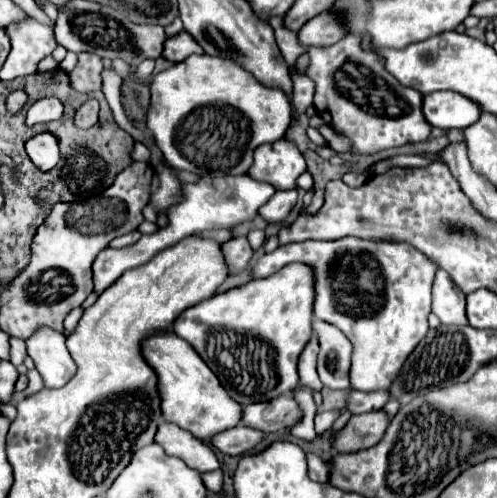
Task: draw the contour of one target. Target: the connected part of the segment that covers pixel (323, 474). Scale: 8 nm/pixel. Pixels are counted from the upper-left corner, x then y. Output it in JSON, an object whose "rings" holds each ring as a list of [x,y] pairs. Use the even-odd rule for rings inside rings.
{"rings":[[[307,454],[307,466],[309,466],[309,478],[317,482],[327,482],[329,478],[329,466],[323,462],[317,454]]]}

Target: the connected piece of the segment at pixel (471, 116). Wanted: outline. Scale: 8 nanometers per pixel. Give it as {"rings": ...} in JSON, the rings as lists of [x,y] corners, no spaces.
{"rings":[[[431,92],[423,100],[423,112],[435,128],[467,128],[479,120],[481,108],[457,92]]]}

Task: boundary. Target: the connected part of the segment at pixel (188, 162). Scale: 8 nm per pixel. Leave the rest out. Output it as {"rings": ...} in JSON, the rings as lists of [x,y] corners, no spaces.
{"rings":[[[209,54],[189,56],[187,60],[173,64],[169,70],[159,72],[151,80],[151,104],[147,116],[147,128],[155,136],[165,160],[177,170],[189,170],[197,176],[237,176],[245,174],[253,160],[253,150],[259,144],[281,140],[291,124],[291,102],[275,88],[265,88],[249,72],[233,64],[231,60],[215,58]]]}

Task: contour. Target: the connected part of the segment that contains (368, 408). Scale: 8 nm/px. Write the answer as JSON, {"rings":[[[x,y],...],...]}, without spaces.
{"rings":[[[379,390],[379,392],[351,392],[347,408],[353,414],[383,410],[387,400],[389,400],[389,392],[387,390]]]}

